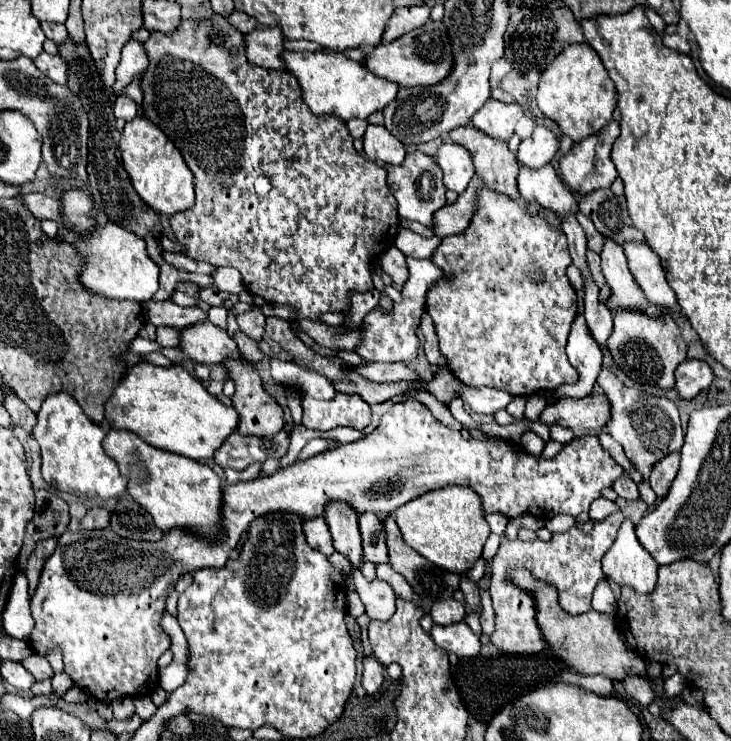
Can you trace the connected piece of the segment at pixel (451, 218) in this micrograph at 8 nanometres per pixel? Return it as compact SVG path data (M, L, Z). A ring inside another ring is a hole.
M472 177L468 189L458 195L458 199L452 205L444 205L444 209L436 211L434 217L434 235L438 237L448 237L448 235L458 235L468 227L468 219L474 213L474 199L478 189L484 187L484 181L480 177Z

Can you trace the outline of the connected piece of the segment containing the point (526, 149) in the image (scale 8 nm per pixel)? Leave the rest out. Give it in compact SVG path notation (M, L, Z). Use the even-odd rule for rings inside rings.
M538 125L530 137L522 139L518 149L518 161L530 169L538 169L552 161L552 157L558 153L560 141L554 131Z

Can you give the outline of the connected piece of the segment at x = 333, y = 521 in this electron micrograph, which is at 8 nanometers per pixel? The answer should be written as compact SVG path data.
M328 501L324 507L324 521L334 539L334 547L338 553L346 555L352 567L360 567L362 563L362 543L358 531L358 513L352 505L344 501Z

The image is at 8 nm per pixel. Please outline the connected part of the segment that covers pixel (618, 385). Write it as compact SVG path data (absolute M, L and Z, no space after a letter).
M602 367L596 383L604 389L604 395L612 405L612 417L606 425L608 433L624 447L626 455L632 459L636 469L648 479L652 465L662 457L670 455L672 451L680 451L684 443L684 433L680 427L680 415L676 403L662 393L648 393L624 385L622 381L616 379L616 375L608 367Z

